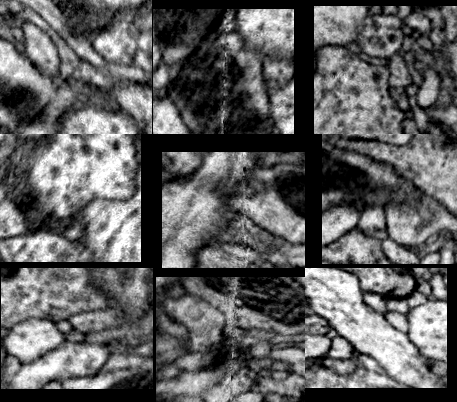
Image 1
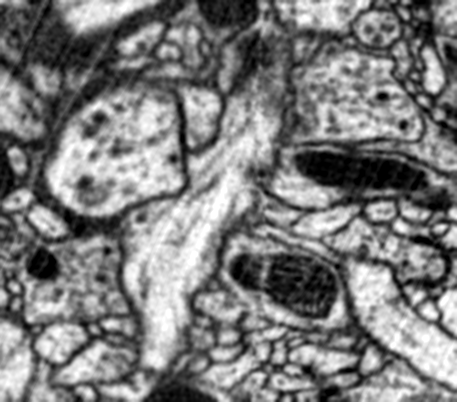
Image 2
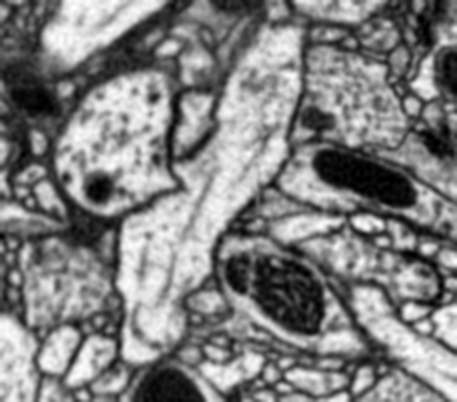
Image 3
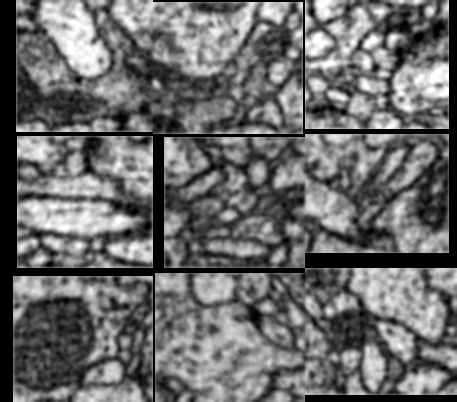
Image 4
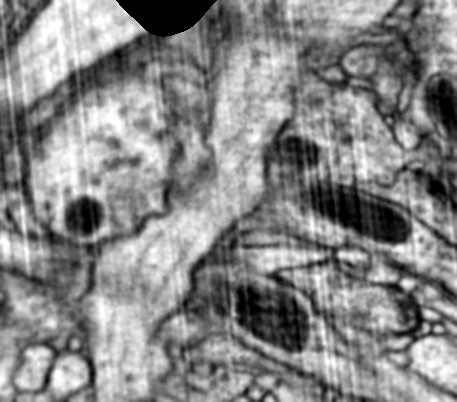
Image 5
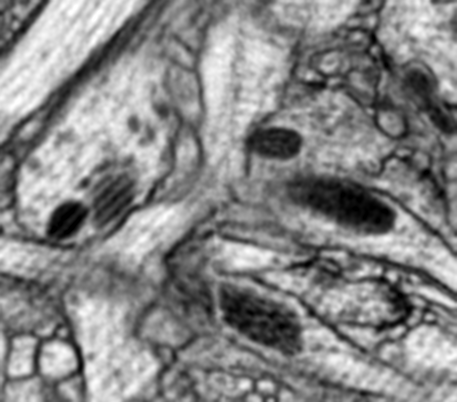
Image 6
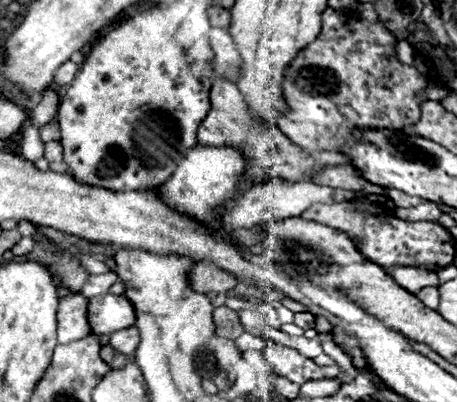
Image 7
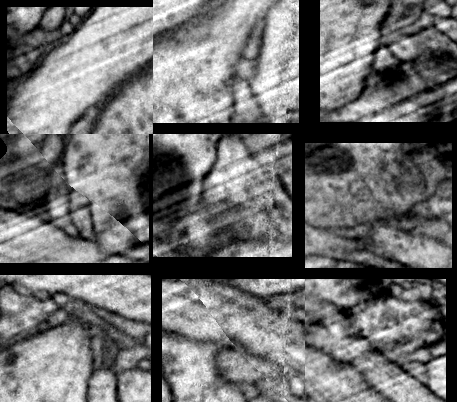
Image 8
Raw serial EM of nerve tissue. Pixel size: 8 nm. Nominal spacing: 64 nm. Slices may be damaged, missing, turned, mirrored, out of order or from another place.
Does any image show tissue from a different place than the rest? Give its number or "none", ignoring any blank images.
4

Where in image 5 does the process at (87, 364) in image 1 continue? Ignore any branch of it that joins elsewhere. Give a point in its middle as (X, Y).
(71, 372)

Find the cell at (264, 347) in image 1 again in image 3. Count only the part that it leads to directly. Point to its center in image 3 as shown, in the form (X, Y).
(272, 374)

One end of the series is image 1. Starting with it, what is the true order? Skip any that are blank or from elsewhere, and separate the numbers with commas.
1, 2, 3, 5, 6, 7, 8

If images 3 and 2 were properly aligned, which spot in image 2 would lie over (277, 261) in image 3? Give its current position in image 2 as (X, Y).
(293, 261)

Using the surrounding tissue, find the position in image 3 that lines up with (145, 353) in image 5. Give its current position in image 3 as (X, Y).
(169, 323)

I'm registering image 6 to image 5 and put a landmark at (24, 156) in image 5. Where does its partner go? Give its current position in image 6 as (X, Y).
(16, 165)

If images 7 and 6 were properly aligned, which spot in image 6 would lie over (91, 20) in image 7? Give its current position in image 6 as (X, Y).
(53, 77)

